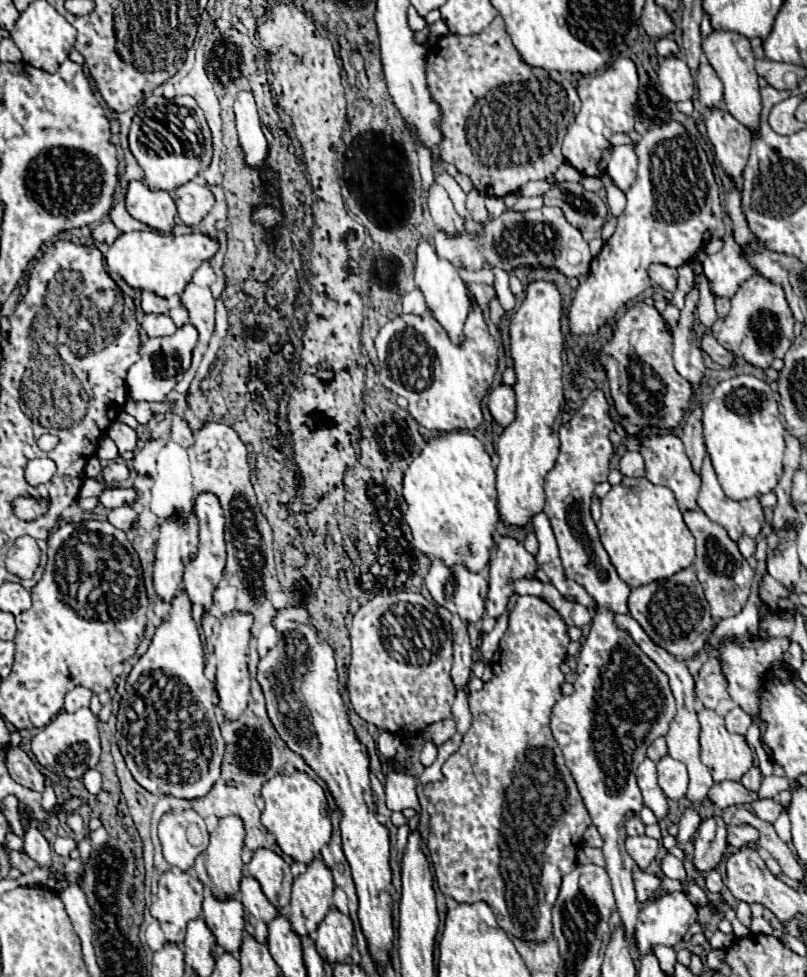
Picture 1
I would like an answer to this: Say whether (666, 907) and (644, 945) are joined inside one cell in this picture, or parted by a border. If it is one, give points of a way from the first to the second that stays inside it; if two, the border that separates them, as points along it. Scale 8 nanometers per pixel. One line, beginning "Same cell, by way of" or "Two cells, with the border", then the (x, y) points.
Same cell, by way of (651, 932), (643, 940)

